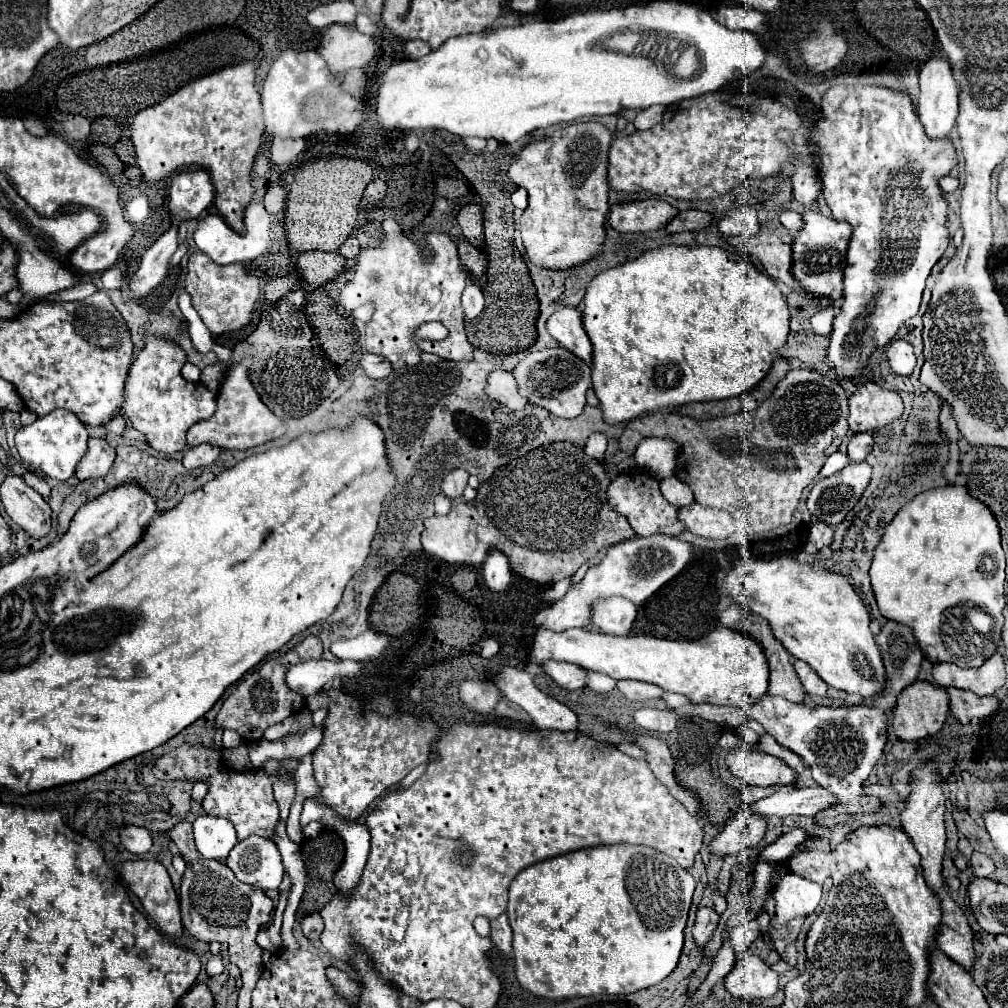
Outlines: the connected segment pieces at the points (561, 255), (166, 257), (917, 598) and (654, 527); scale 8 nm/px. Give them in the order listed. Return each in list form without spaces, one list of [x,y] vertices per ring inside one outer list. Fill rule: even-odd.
[[[597,121],[573,123],[557,129],[549,139],[525,145],[519,159],[509,167],[509,177],[529,193],[529,207],[523,211],[519,231],[523,237],[525,253],[535,265],[547,269],[567,269],[593,257],[603,245],[603,221],[609,211],[607,205],[607,151],[613,133]]]
[[[177,227],[165,231],[141,257],[133,279],[123,285],[123,299],[139,299],[161,285],[169,273],[169,261],[177,251]]]
[[[945,485],[919,493],[887,525],[873,555],[871,587],[881,615],[909,625],[927,659],[935,663],[949,661],[959,667],[979,667],[997,651],[1003,629],[1005,553],[999,539],[993,511],[969,495],[965,485]]]
[[[635,469],[631,473],[623,473],[617,475],[607,491],[607,499],[609,499],[609,507],[613,507],[613,511],[621,513],[623,517],[627,517],[629,525],[635,529],[637,535],[641,537],[651,537],[657,533],[667,533],[667,535],[679,535],[683,531],[683,525],[677,521],[677,507],[673,507],[659,491],[659,481],[651,475],[645,475],[643,471]]]

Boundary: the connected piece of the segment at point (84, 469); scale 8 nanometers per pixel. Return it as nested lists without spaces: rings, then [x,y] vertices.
[[[89,439],[89,451],[85,459],[79,461],[75,477],[79,481],[103,477],[111,469],[113,461],[115,461],[115,449],[105,439]]]

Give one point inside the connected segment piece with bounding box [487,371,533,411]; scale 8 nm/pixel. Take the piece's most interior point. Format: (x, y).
(502, 387)

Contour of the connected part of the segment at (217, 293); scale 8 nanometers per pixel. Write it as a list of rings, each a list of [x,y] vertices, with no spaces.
[[[195,251],[189,257],[189,265],[187,265],[189,273],[187,273],[185,285],[191,295],[191,303],[195,311],[199,313],[199,317],[203,319],[203,323],[213,335],[241,329],[251,319],[251,311],[255,301],[259,299],[261,287],[259,287],[259,277],[255,275],[241,277],[241,267],[243,267],[241,263],[217,265],[201,251]]]

